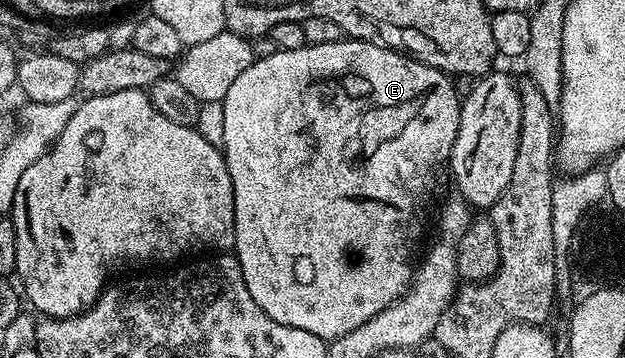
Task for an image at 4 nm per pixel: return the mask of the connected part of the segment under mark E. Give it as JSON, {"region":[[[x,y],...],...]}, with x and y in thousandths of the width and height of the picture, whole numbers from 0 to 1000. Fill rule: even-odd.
{"region":[[[549,112],[504,128],[491,123],[474,134],[472,142],[445,134],[432,156],[408,159],[402,184],[392,190],[390,201],[386,201],[384,212],[373,226],[363,263],[354,279],[358,302],[358,402],[352,411],[355,436],[362,444],[365,492],[371,492],[371,536],[374,539],[374,684],[371,698],[384,737],[384,760],[390,760],[390,793],[397,793],[397,816],[403,816],[403,832],[410,838],[410,849],[416,849],[416,860],[422,860],[422,872],[435,883],[435,894],[448,905],[461,905],[461,916],[486,916],[486,927],[499,927],[499,939],[512,939],[517,950],[533,950],[544,939],[557,939],[557,927],[576,916],[579,905],[595,894],[595,883],[614,872],[614,860],[626,855],[635,832],[643,830],[656,807],[656,782],[666,751],[664,735],[661,729],[656,735],[656,718],[661,715],[662,684],[667,682],[669,662],[675,654],[675,628],[682,620],[682,584],[686,581],[688,561],[694,553],[694,528],[701,520],[701,483],[706,475],[709,483],[710,466],[720,450],[720,427],[730,402],[730,369],[736,358],[739,288],[736,263],[726,254],[726,240],[720,229],[725,229],[722,209],[709,207],[707,198],[677,173],[667,173],[648,145],[626,140],[603,115],[576,117],[571,112]]]}

